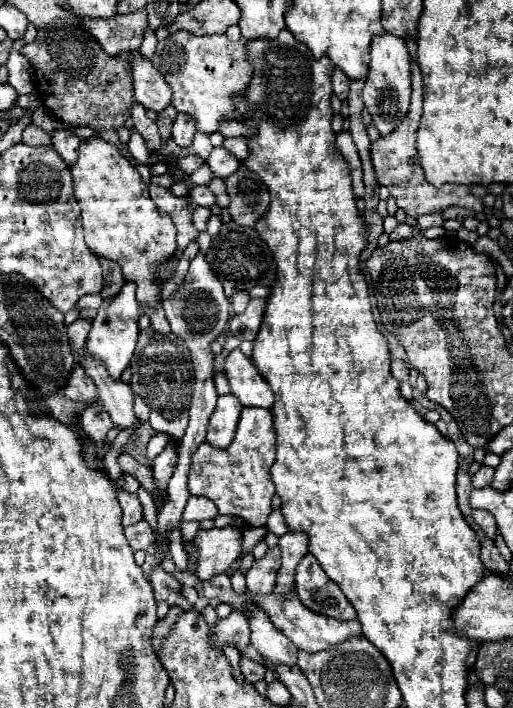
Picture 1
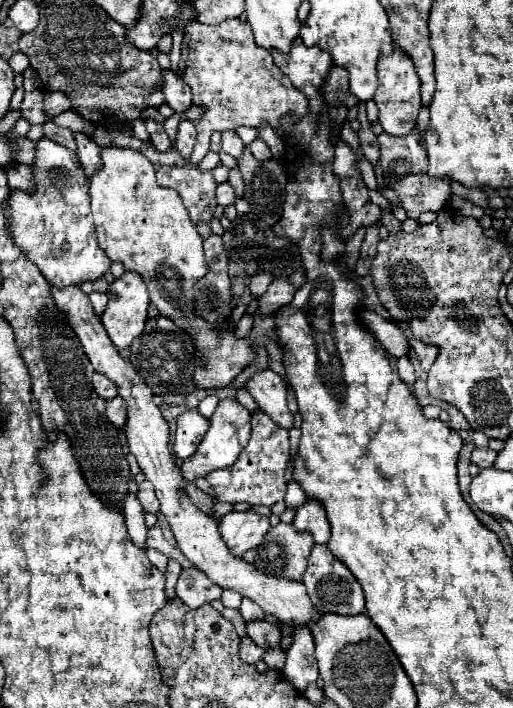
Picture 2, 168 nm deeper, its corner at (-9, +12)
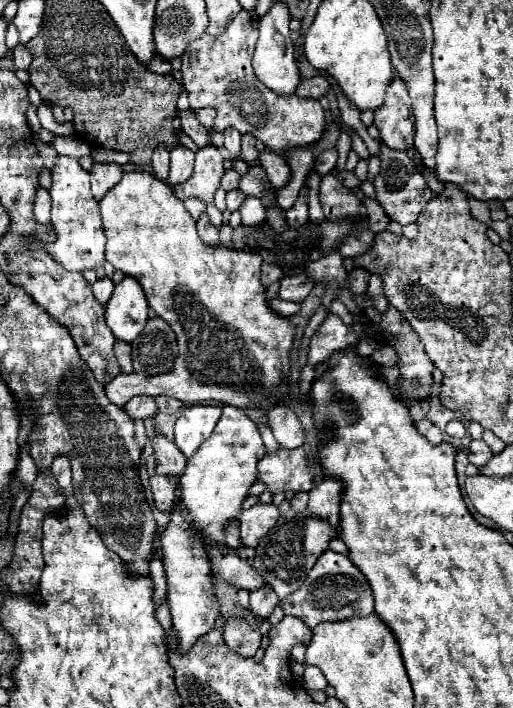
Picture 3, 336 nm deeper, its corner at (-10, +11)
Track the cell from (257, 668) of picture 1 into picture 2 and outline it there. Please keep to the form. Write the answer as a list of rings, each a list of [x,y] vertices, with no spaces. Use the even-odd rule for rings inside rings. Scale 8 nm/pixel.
[[[243,636],[241,644],[239,644],[239,656],[247,664],[257,664],[265,656],[265,650],[259,648],[249,636]]]

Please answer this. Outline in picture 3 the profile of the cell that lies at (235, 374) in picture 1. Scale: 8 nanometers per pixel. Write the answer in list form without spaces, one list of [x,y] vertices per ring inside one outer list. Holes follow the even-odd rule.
[[[276,405],[272,407],[268,413],[268,421],[270,421],[270,429],[274,433],[274,437],[278,439],[278,443],[286,449],[296,449],[300,445],[304,445],[304,431],[300,421],[296,419],[296,413],[286,407],[286,405]]]

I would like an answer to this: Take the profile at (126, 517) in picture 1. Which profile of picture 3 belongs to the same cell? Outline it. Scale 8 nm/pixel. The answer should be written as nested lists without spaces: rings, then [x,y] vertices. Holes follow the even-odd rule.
[[[152,475],[150,477],[152,493],[154,493],[154,505],[160,511],[172,511],[174,499],[176,499],[176,487],[178,487],[178,477],[168,477],[168,475]]]

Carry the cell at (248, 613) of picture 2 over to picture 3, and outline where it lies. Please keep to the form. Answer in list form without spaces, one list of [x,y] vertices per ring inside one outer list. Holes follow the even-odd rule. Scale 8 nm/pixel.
[[[266,585],[264,589],[256,589],[250,593],[250,609],[254,615],[260,615],[260,617],[268,617],[272,613],[272,609],[280,603],[278,595],[272,591],[270,585]]]

